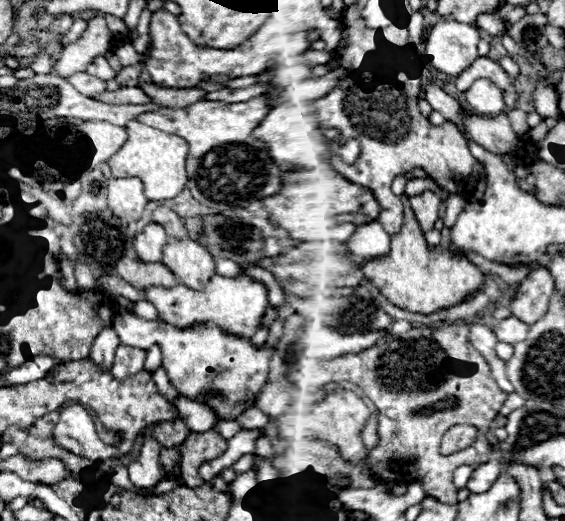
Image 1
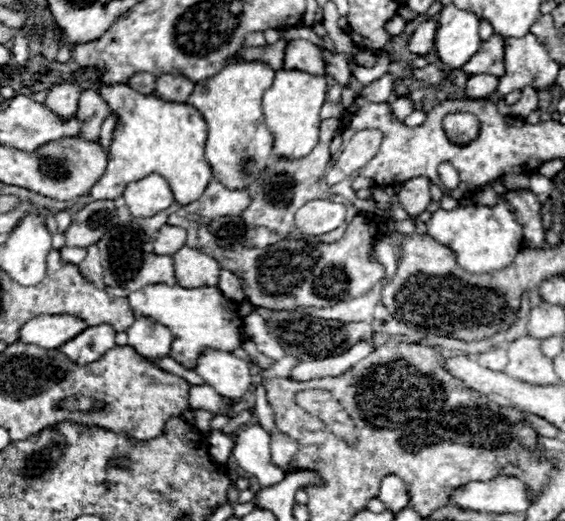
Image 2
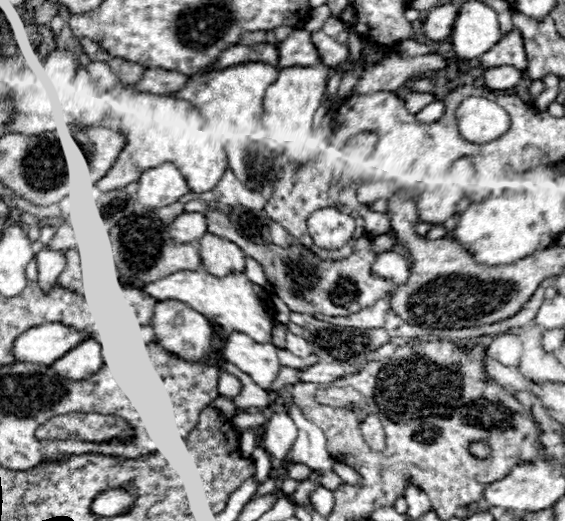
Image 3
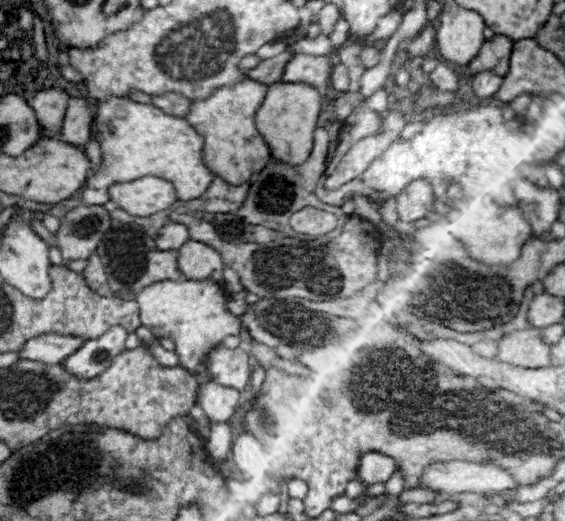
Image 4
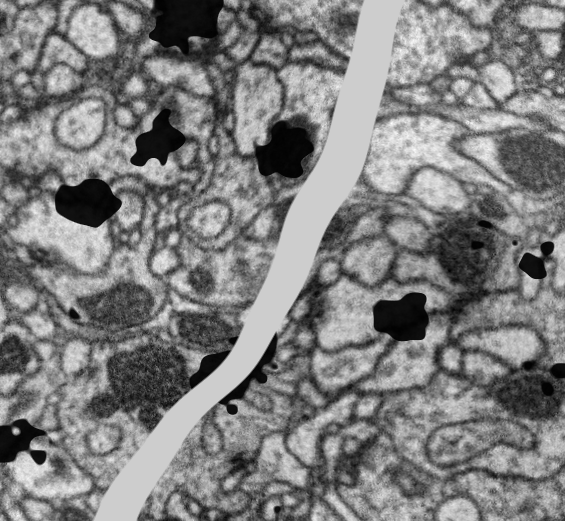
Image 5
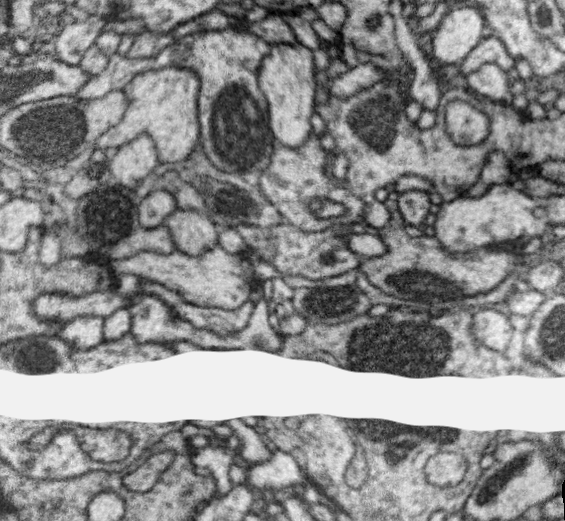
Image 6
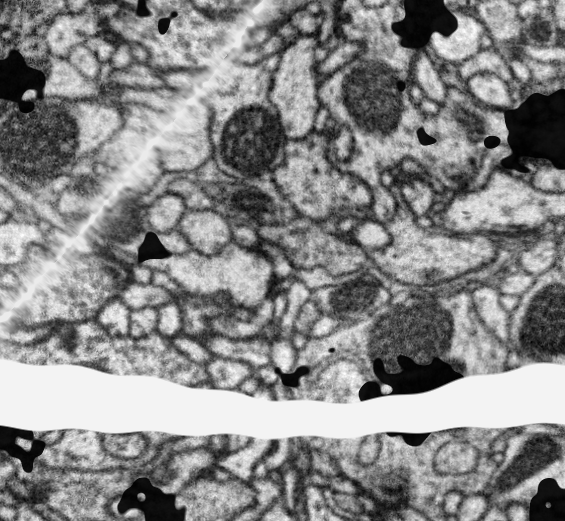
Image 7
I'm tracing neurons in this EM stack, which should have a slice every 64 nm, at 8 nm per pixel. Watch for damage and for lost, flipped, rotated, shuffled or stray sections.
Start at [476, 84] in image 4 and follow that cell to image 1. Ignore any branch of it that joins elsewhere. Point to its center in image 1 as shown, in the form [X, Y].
[486, 98]

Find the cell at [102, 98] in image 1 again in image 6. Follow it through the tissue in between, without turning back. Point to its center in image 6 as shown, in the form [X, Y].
[144, 45]

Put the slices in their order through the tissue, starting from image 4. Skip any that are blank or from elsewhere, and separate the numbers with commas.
4, 2, 3, 5, 6, 7, 1

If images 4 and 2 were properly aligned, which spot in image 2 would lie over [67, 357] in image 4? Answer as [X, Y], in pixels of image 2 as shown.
[56, 343]

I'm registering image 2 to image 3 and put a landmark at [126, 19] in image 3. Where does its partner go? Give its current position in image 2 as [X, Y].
[136, 28]

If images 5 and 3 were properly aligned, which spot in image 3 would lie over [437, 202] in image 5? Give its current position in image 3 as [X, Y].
[160, 201]

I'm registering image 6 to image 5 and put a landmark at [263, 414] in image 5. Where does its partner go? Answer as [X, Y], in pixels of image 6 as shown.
[293, 432]

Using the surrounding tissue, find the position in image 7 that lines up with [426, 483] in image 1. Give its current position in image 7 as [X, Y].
[416, 502]

